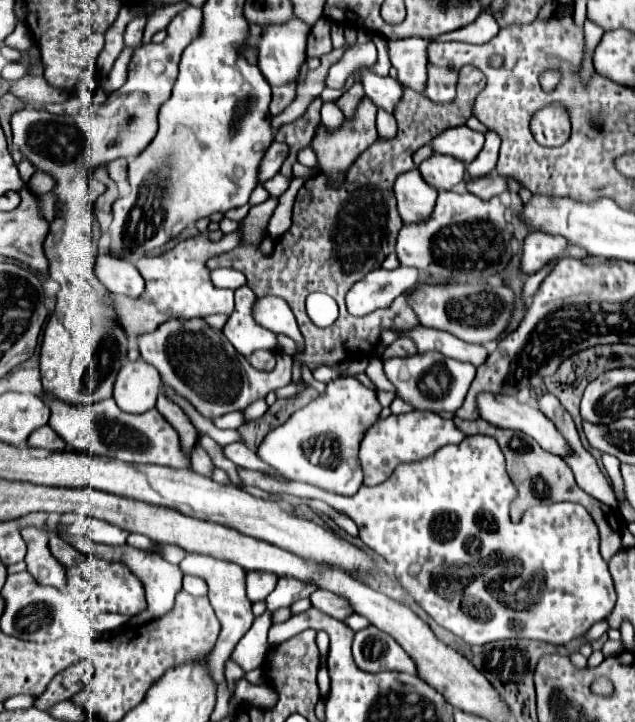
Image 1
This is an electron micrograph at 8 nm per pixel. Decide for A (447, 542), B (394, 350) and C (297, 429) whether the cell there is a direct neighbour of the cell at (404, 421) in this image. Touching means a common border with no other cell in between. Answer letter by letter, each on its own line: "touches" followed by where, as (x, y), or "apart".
A: touches (415, 461)
B: apart
C: touches (359, 450)

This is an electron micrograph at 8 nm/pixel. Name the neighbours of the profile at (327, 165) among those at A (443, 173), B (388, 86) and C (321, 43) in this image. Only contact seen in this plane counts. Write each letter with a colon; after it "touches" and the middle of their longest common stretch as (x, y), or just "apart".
A: apart
B: touches (371, 99)
C: apart

